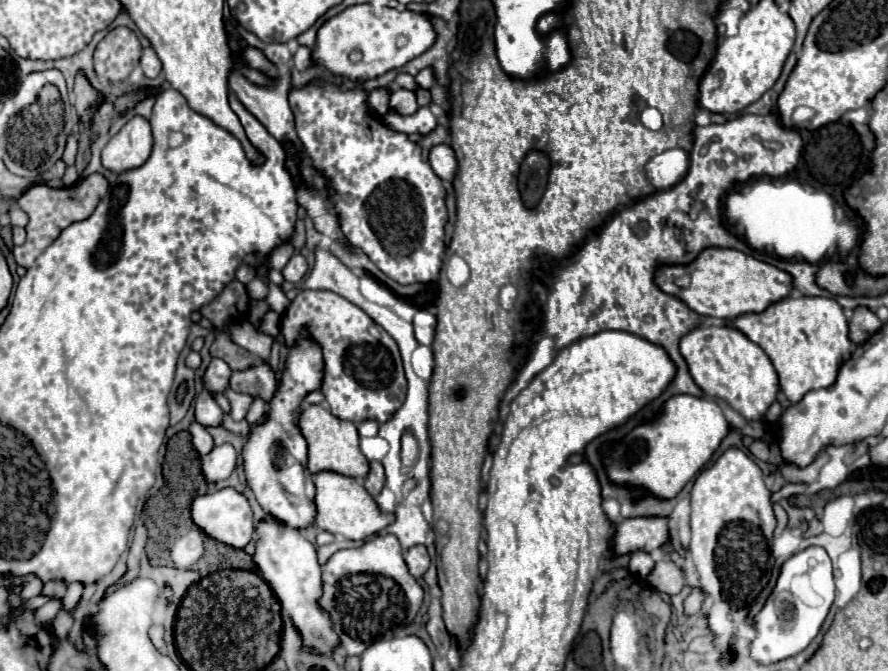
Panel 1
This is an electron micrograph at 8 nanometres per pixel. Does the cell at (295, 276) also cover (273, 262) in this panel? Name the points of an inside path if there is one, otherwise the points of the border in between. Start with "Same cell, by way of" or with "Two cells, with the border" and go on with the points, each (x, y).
Two cells, with the border (281, 271), (286, 266), (286, 263), (288, 263), (288, 261), (293, 257), (293, 254), (296, 251)

